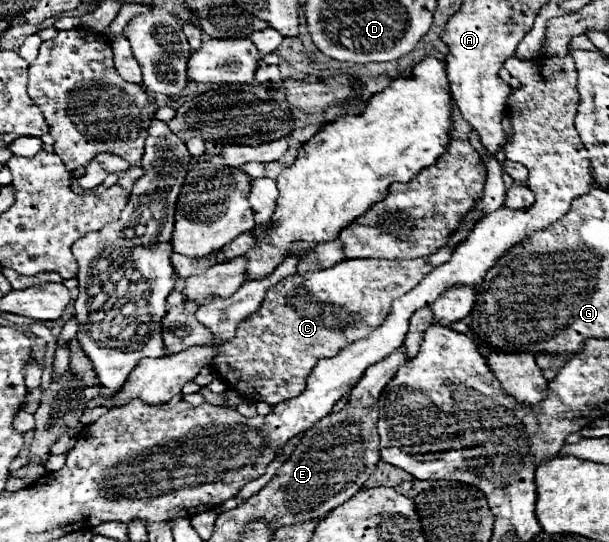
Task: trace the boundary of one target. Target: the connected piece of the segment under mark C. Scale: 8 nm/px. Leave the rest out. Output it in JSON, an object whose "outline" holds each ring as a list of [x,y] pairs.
{"outline":[[[442,247],[438,253],[418,259],[346,259],[330,269],[306,275],[288,275],[266,291],[260,309],[238,325],[236,335],[228,343],[216,347],[212,367],[230,389],[238,391],[250,403],[264,401],[268,405],[278,405],[286,399],[298,397],[304,391],[308,373],[314,369],[320,357],[334,357],[348,343],[358,341],[372,329],[380,327],[390,311],[392,301],[414,289],[434,267],[444,265],[450,255],[450,247]]]}

